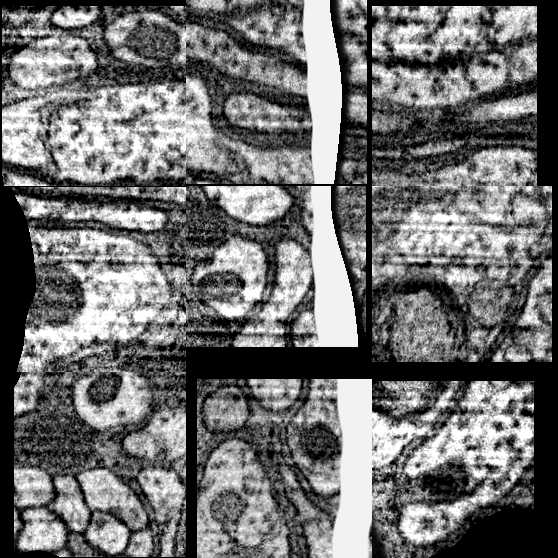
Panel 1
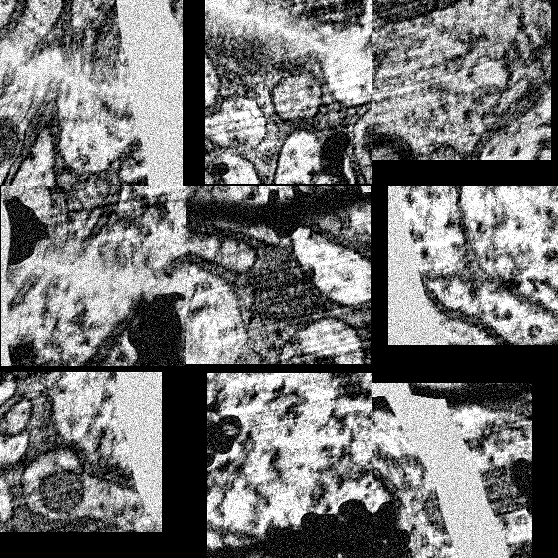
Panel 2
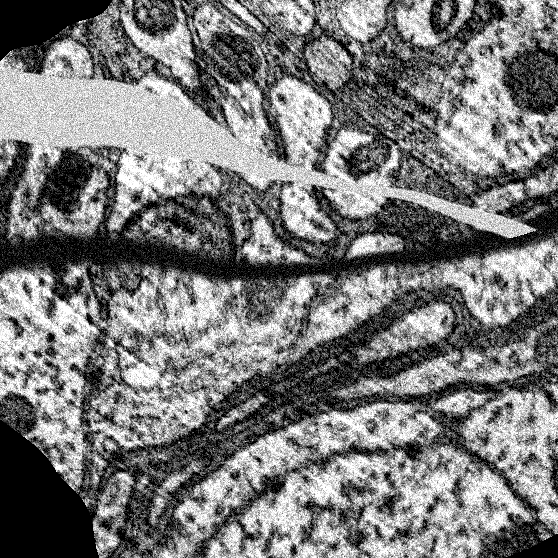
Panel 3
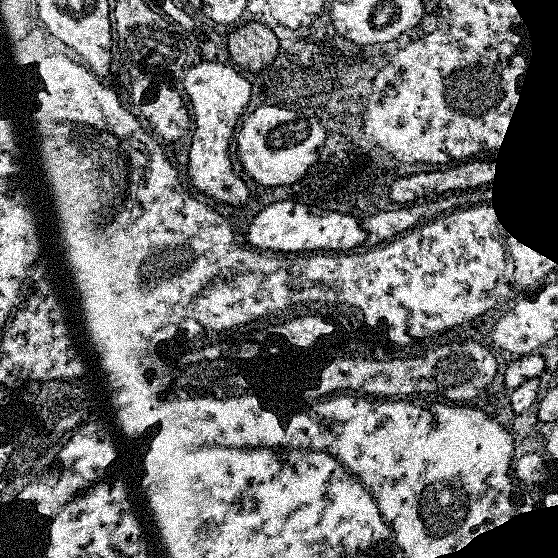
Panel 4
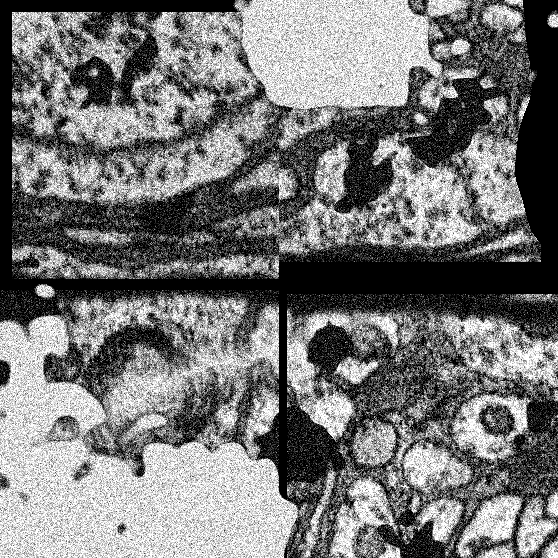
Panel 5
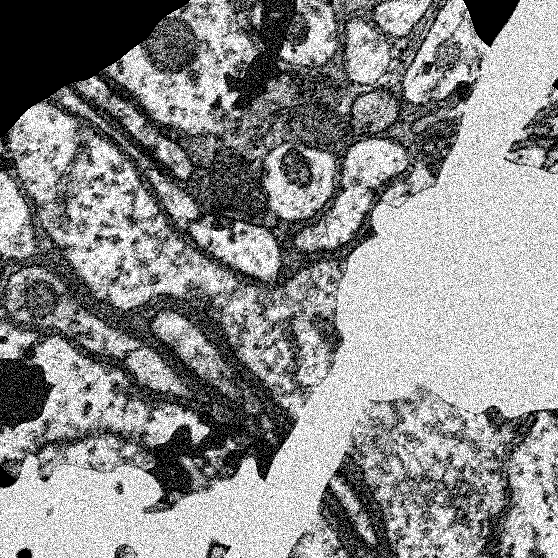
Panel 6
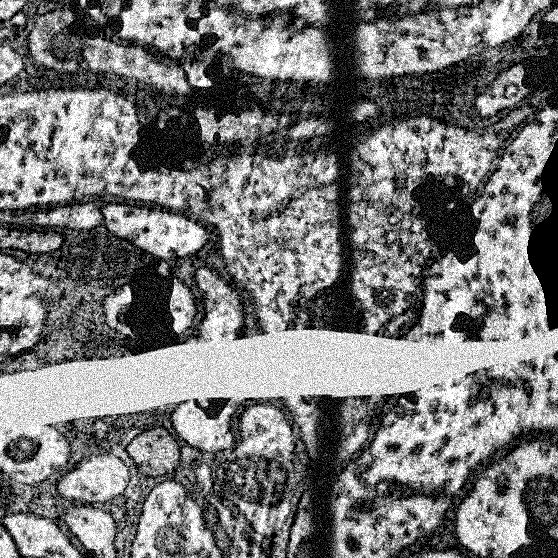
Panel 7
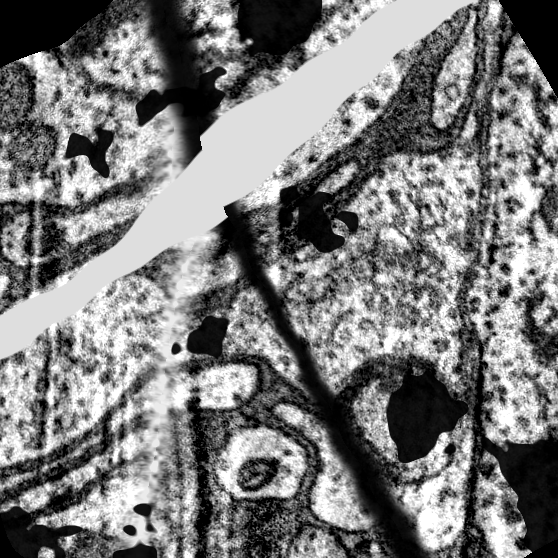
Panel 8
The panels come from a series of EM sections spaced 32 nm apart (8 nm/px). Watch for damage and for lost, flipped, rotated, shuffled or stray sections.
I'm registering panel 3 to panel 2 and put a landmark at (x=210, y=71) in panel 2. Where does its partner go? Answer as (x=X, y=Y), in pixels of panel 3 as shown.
(x=411, y=39)

